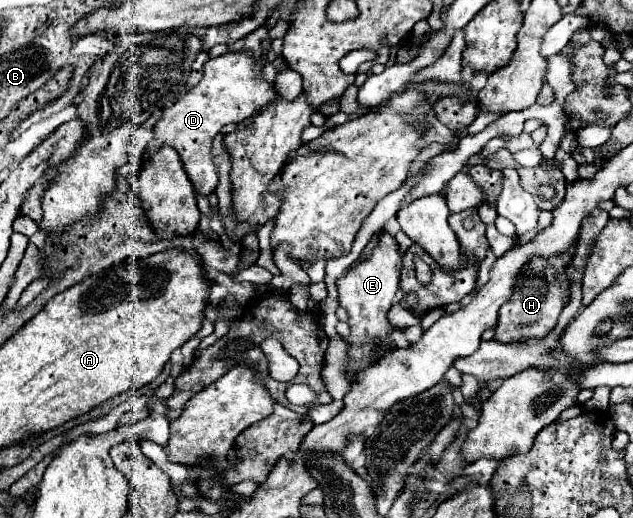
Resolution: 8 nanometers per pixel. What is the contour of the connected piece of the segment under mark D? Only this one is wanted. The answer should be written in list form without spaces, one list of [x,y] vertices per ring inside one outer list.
[[[226,53],[216,59],[208,59],[204,75],[196,87],[184,93],[172,107],[162,111],[162,119],[154,125],[154,139],[146,147],[146,157],[152,157],[160,147],[168,145],[178,151],[182,167],[194,185],[198,195],[210,195],[218,185],[216,165],[212,161],[212,139],[222,127],[230,123],[242,123],[254,115],[256,107],[268,105],[278,97],[272,83],[264,81],[262,73],[256,75],[258,61],[248,53]]]

